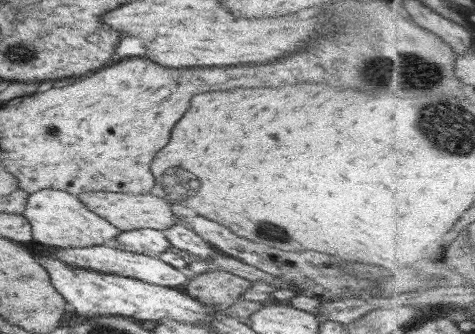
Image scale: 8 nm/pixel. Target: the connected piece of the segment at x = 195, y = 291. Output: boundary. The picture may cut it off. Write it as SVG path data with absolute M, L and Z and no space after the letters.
M208 271L192 278L188 283L192 298L202 304L212 305L215 309L226 309L234 304L252 285L252 281L226 271Z

